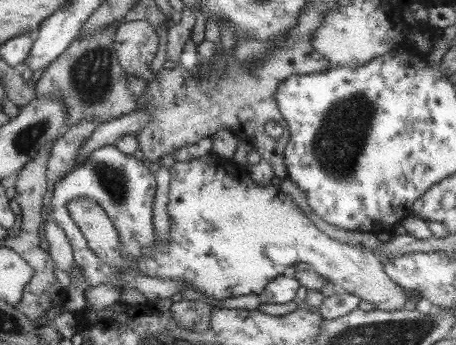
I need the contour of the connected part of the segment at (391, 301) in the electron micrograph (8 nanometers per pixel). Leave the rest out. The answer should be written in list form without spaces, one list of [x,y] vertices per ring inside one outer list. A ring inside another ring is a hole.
[[[205,154],[183,162],[175,161],[168,172],[169,201],[166,209],[170,226],[167,243],[155,242],[149,256],[139,258],[140,261],[132,261],[130,265],[122,261],[121,242],[117,238],[113,224],[109,222],[101,207],[89,198],[73,198],[67,202],[65,210],[77,229],[83,234],[91,253],[108,262],[115,269],[135,269],[137,274],[145,275],[145,277],[175,279],[175,281],[181,279],[190,285],[191,289],[216,300],[249,294],[262,295],[265,286],[275,277],[285,274],[287,267],[291,269],[293,263],[308,263],[312,271],[331,282],[338,290],[354,295],[363,301],[369,301],[375,310],[397,311],[403,308],[403,304],[407,301],[408,297],[403,293],[403,289],[385,275],[381,261],[372,250],[331,239],[319,231],[299,207],[296,207],[295,201],[281,192],[278,186],[270,183],[258,186],[248,178],[245,167],[233,164],[231,159]]]

